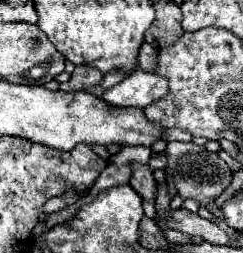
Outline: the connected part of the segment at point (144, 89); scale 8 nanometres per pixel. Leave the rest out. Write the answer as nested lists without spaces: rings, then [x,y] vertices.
[[[135,70],[131,76],[127,76],[117,86],[105,90],[101,94],[101,100],[105,100],[111,106],[119,108],[145,108],[153,104],[155,100],[163,98],[167,94],[167,80],[161,76],[155,76],[151,72]]]

